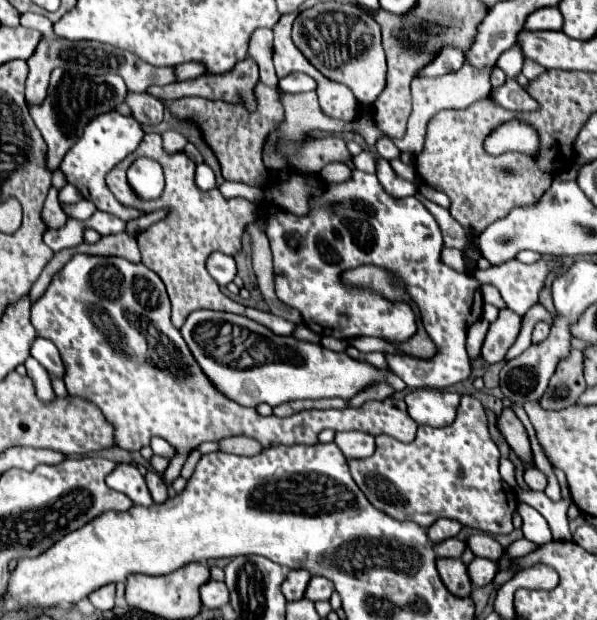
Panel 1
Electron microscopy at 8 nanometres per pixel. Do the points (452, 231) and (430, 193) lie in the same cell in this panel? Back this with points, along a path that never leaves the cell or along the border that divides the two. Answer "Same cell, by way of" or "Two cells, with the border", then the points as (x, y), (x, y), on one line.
Two cells, with the border (420, 193), (430, 202), (449, 209)

